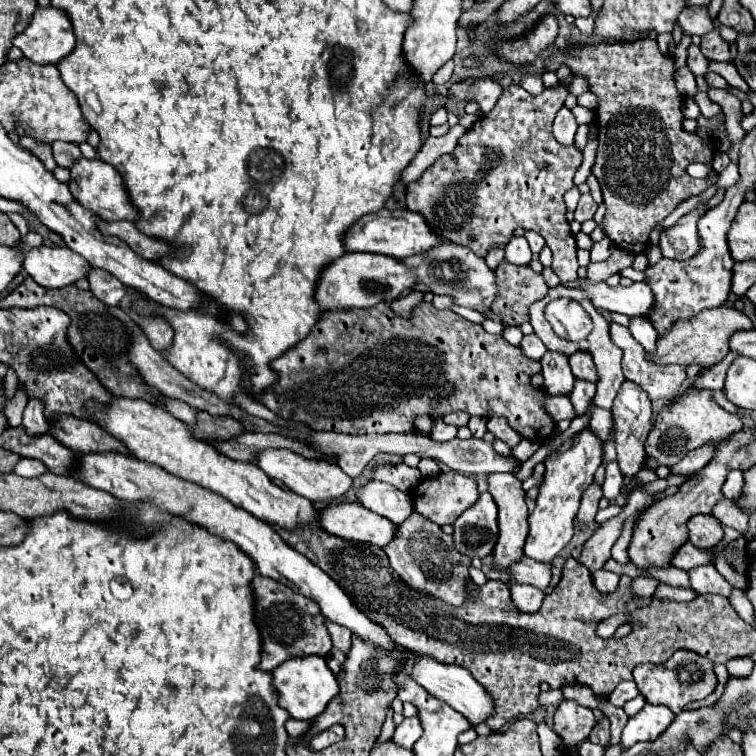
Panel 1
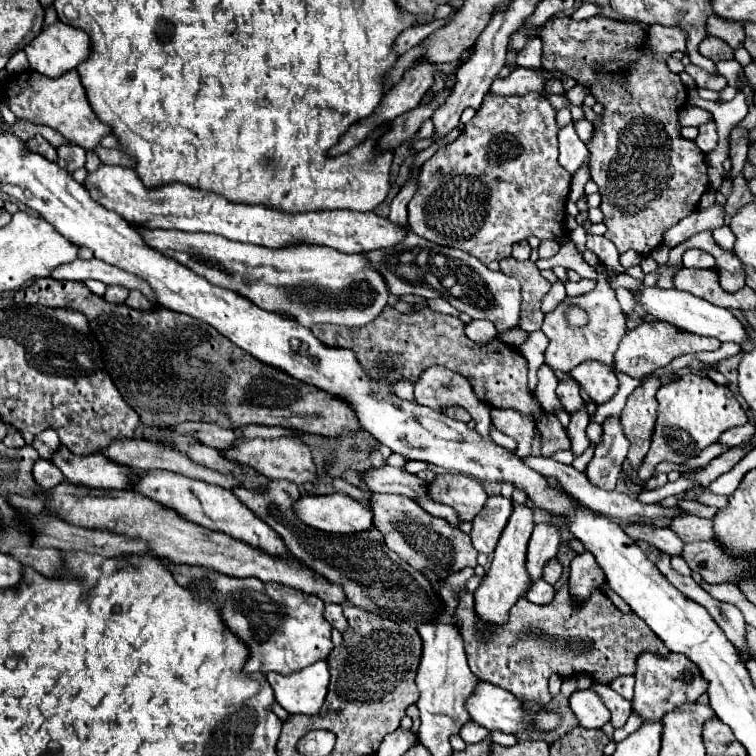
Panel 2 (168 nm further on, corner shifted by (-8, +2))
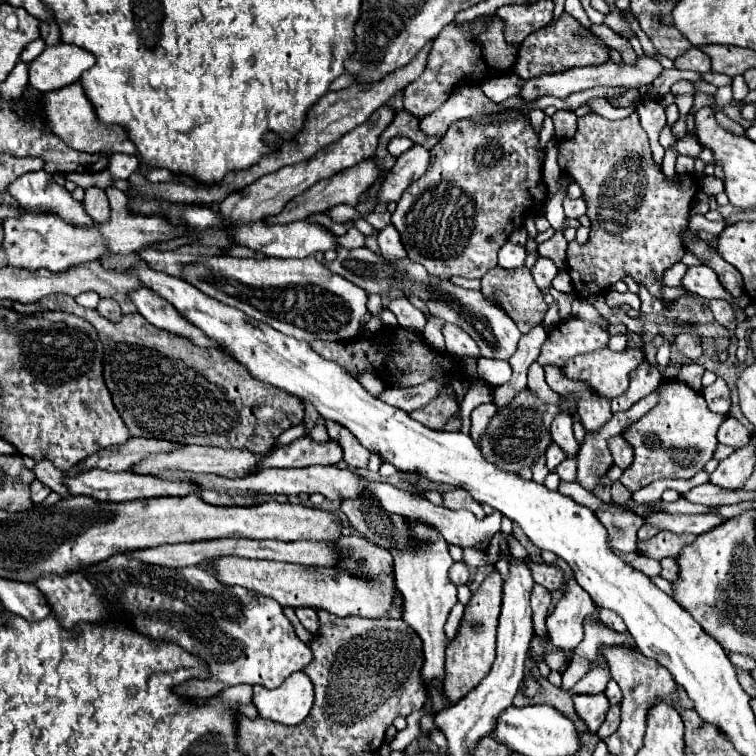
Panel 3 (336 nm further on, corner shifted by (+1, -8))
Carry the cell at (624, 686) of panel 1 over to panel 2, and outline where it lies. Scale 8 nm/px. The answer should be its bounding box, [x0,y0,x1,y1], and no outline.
[611,676,635,700]

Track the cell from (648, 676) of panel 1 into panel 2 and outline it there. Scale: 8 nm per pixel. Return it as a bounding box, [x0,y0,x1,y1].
[633,654,707,720]

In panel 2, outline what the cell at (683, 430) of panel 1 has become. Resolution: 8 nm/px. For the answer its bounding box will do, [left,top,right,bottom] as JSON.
[637,372,747,480]

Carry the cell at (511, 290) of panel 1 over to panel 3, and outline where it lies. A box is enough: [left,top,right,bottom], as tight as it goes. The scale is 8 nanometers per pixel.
[480,266,548,334]

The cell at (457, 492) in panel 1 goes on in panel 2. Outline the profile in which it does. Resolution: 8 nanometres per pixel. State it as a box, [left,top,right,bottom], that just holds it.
[427,472,487,522]

